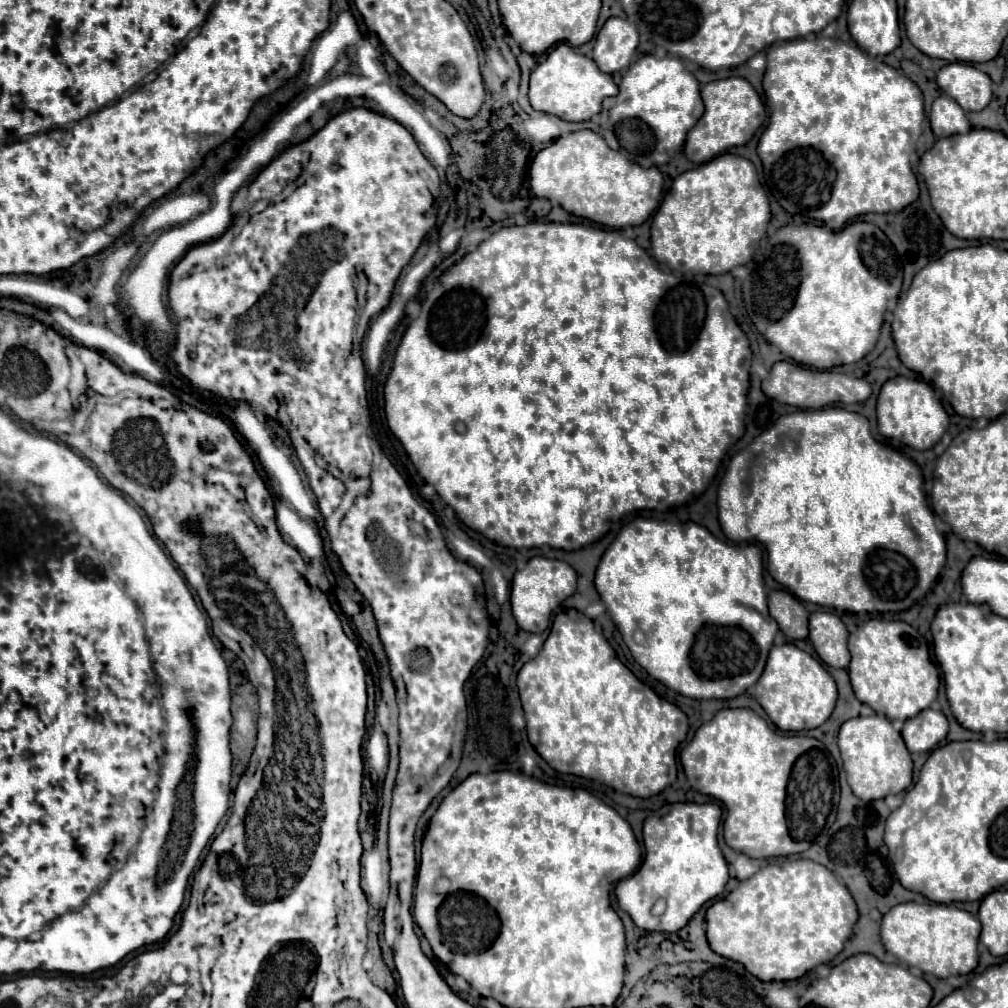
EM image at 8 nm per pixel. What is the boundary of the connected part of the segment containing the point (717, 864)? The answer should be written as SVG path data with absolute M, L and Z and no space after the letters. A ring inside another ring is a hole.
M715 803L665 805L645 819L645 859L641 867L617 883L619 907L631 915L637 927L647 931L679 931L709 899L717 897L729 881L727 863L717 845L721 807ZM665 899L665 911L653 915L653 905Z

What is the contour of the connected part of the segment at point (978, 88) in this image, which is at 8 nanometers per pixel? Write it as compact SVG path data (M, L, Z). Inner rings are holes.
M949 63L941 67L935 81L965 111L985 109L993 95L989 75L967 63Z

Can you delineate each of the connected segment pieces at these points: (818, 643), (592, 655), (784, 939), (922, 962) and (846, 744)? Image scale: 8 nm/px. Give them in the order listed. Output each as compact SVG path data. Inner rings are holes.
M815 611L809 615L809 639L829 667L847 667L849 665L849 649L847 649L847 629L843 621L827 611Z
M569 609L569 611L561 611L555 615L553 619L553 627L551 633L543 645L543 649L539 651L539 655L531 661L527 661L519 675L517 675L517 689L519 689L519 697L521 697L521 705L525 711L525 719L527 719L527 737L529 743L535 747L537 754L549 763L549 766L559 774L574 775L585 779L590 779L605 785L617 792L630 795L640 799L648 799L657 795L662 795L663 791L677 782L678 773L678 754L681 743L684 743L687 737L687 715L673 703L661 699L653 689L649 689L647 685L643 685L615 655L615 651L611 649L611 645L607 643L607 639L595 631L595 625L589 617L585 617L583 613Z
M785 859L787 863L773 863L773 865L767 865L763 869L759 869L753 877L741 881L741 885L737 889L733 889L729 893L729 897L725 899L719 899L715 901L709 909L707 909L707 941L709 941L709 947L721 955L721 957L727 957L727 959L733 959L741 965L745 965L745 969L749 973L753 973L757 979L761 981L791 981L791 979L799 979L803 977L807 971L811 971L815 965L819 963L829 963L833 961L833 957L843 949L845 941L851 937L851 931L853 931L853 925L857 923L857 905L849 893L849 889L823 865L811 861L811 859Z
M901 903L891 907L881 921L881 943L901 963L919 967L937 977L967 975L979 963L979 919L953 905Z
M883 715L855 717L839 729L839 751L847 771L847 783L853 793L863 801L883 799L891 793L901 793L911 785L913 761L901 739L901 733L893 729L891 721Z

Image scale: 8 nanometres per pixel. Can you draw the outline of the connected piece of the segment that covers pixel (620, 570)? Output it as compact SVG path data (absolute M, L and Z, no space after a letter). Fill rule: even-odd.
M637 517L619 531L603 553L595 573L595 589L633 659L653 679L685 697L733 699L759 679L777 633L777 623L767 609L761 555L763 551L755 543L723 543L705 527L691 521Z

